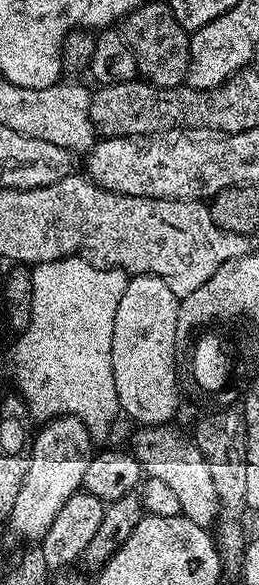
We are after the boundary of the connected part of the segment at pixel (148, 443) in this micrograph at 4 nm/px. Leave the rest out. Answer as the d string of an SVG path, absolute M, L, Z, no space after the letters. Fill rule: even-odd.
M168 424L142 425L134 428L131 452L149 477L168 483L171 491L179 498L180 516L191 519L199 527L209 529L218 520L219 502L215 483L211 479L211 467L207 459L181 433L169 429Z

